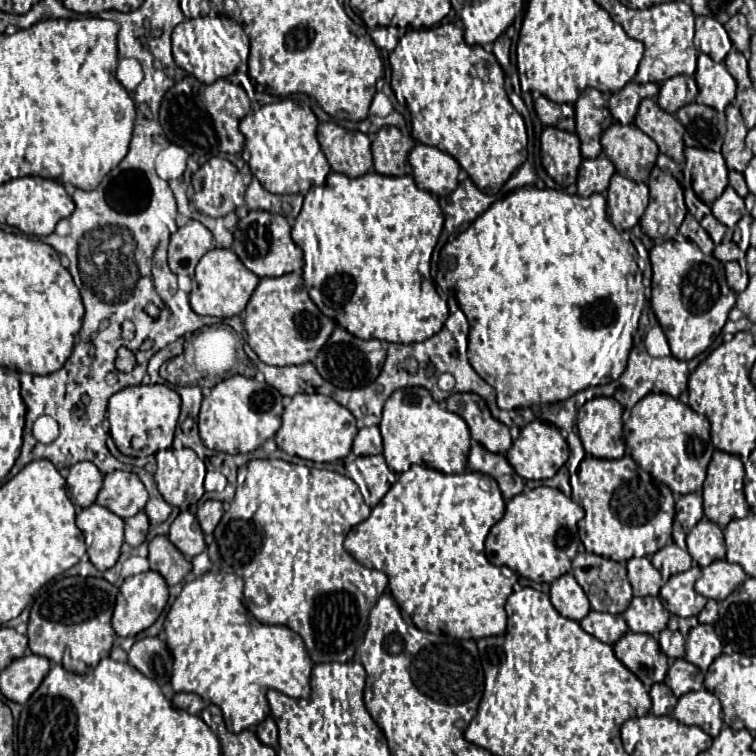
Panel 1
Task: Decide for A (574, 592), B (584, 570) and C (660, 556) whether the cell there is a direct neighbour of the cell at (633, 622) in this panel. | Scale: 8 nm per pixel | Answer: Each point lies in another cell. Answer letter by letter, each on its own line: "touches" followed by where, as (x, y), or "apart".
A: apart
B: touches (627, 605)
C: apart

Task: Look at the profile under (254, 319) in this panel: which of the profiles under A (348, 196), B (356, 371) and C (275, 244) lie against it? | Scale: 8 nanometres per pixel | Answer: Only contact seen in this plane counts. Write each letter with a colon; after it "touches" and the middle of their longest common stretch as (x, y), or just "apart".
A: touches (314, 302)
B: touches (324, 344)
C: touches (280, 274)

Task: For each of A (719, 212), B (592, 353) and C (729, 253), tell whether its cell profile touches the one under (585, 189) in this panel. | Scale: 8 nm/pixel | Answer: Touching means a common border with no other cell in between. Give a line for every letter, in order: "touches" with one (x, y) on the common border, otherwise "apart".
A: apart
B: touches (590, 194)
C: apart

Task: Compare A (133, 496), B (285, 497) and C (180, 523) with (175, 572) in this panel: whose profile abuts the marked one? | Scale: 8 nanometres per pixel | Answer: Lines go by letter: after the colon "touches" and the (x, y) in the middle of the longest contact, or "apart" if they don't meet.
A: apart
B: apart
C: touches (177, 548)

